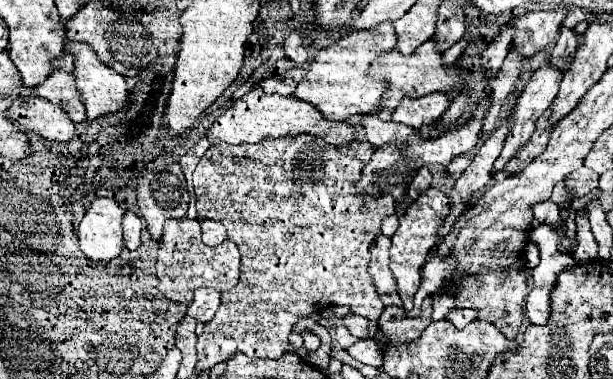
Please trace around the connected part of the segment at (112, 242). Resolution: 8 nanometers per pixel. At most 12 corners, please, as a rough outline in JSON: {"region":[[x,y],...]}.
{"region":[[95,198],[77,236],[93,262],[117,258],[123,248],[123,210]]}

